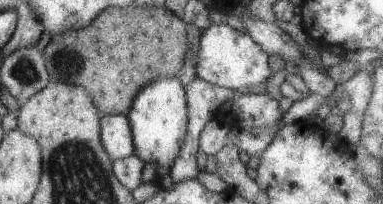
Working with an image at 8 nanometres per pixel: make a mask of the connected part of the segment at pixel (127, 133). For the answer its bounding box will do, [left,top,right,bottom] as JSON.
[101,114,135,161]

